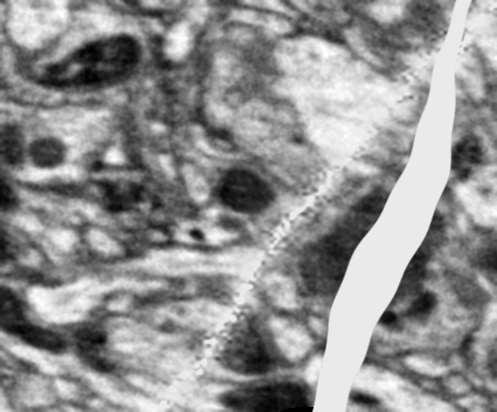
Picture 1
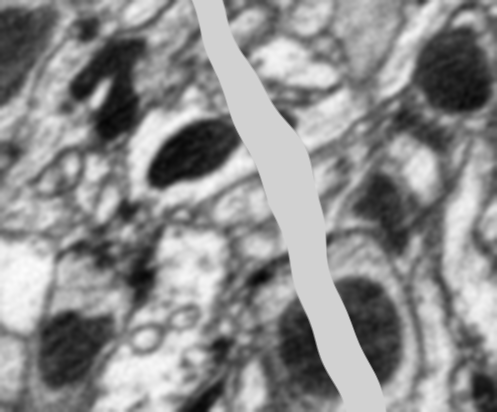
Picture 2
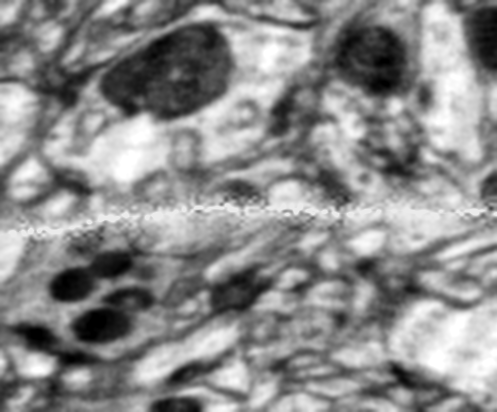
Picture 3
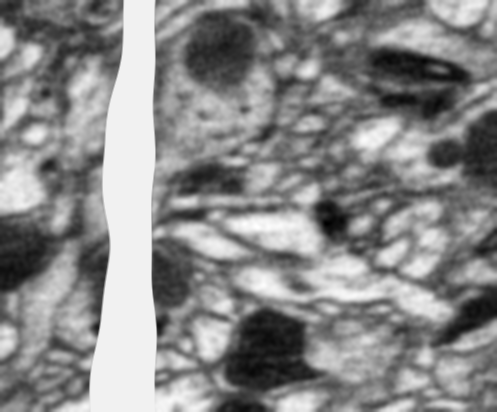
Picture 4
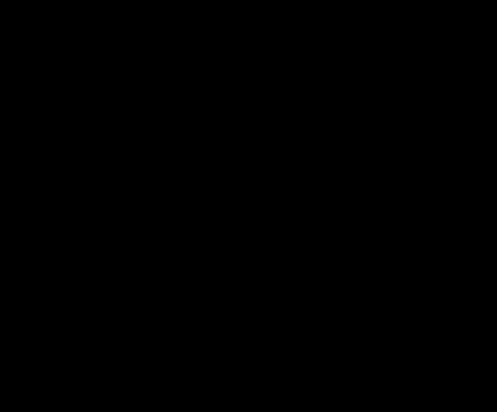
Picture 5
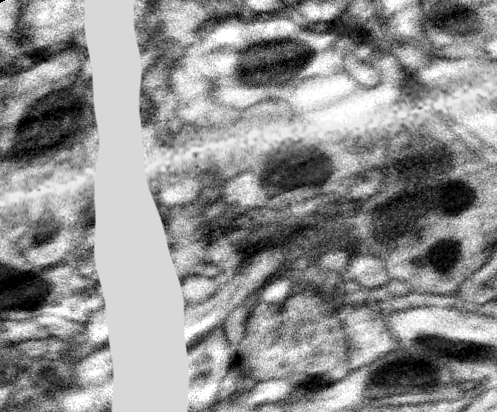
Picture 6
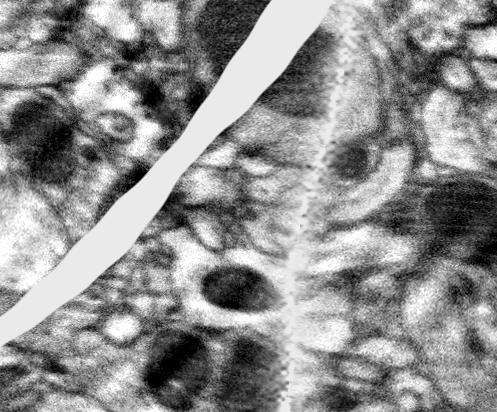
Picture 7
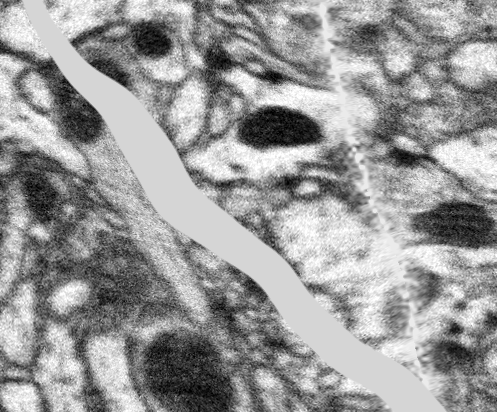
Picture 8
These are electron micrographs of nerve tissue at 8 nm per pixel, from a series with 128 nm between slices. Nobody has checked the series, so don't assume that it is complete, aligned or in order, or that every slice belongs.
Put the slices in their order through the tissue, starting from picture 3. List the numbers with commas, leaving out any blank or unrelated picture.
3, 6, 1, 4, 7, 2, 8

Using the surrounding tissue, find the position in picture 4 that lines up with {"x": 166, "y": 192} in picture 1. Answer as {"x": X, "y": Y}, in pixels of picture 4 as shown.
{"x": 318, "y": 200}

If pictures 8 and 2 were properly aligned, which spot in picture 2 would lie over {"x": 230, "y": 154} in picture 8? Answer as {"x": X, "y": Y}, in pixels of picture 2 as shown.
{"x": 309, "y": 128}

